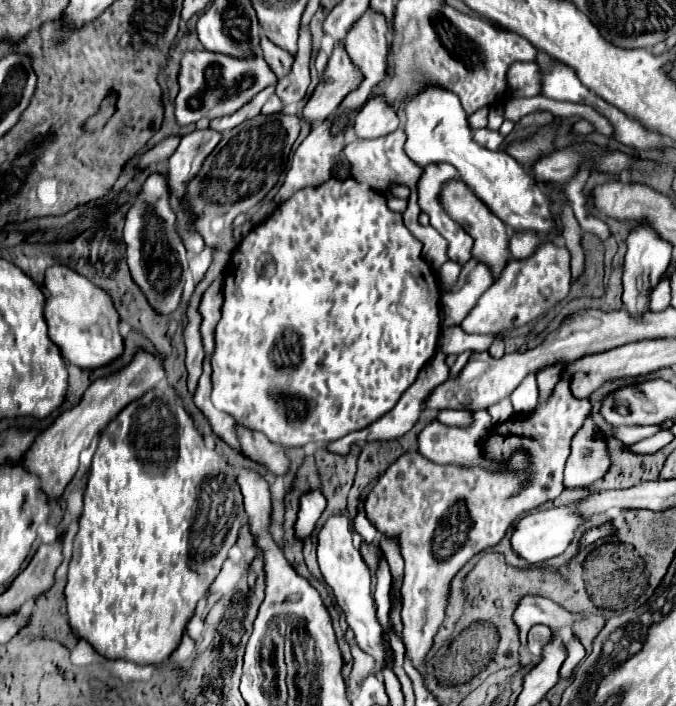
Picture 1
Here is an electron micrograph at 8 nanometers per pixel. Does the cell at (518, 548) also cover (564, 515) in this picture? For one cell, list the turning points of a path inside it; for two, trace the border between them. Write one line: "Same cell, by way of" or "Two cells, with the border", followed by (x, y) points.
Same cell, by way of (539, 529)

